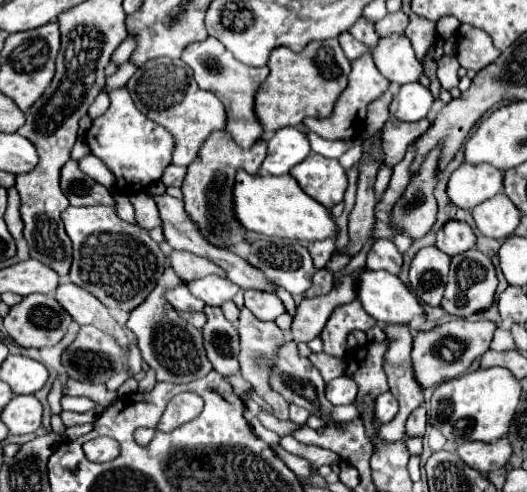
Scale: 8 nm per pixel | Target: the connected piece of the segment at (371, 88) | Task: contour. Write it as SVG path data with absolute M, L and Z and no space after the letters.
M369 51L365 57L353 61L353 69L351 69L351 75L349 75L349 85L343 91L343 95L339 97L333 115L329 119L305 119L303 123L311 131L315 131L319 137L329 139L329 141L357 137L361 133L361 129L363 129L363 121L365 121L365 115L367 115L367 105L371 101L375 101L377 97L381 97L387 91L387 87L389 87L389 79L385 79L379 73L379 69L375 67L375 63L371 59L371 51Z

